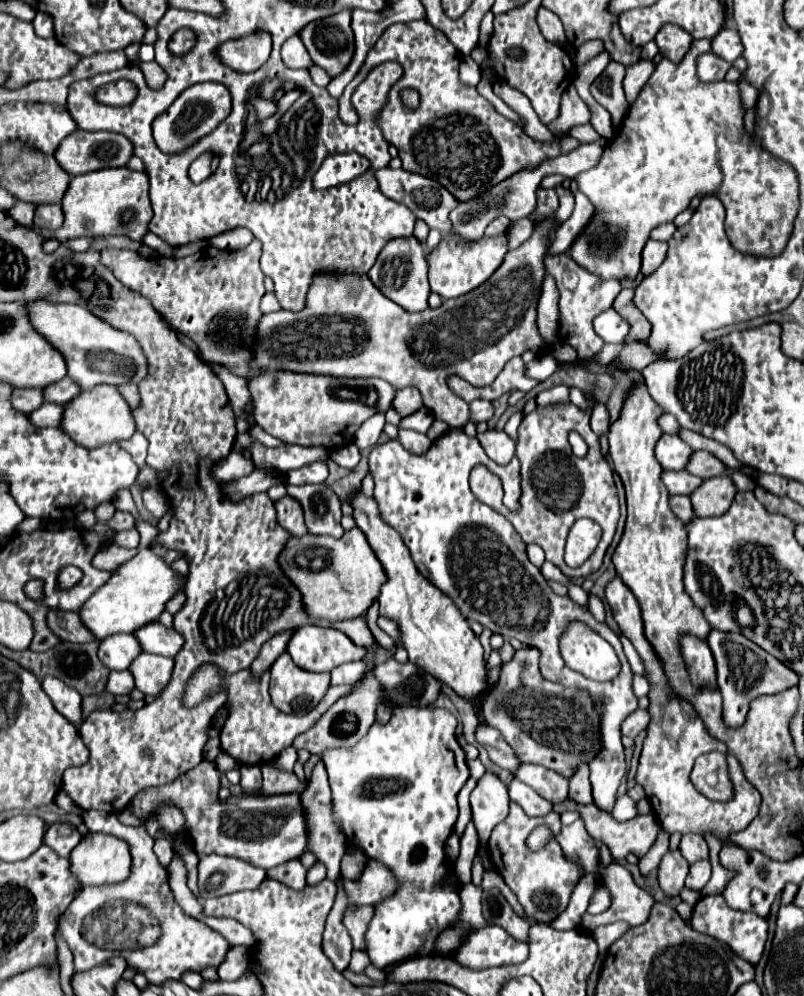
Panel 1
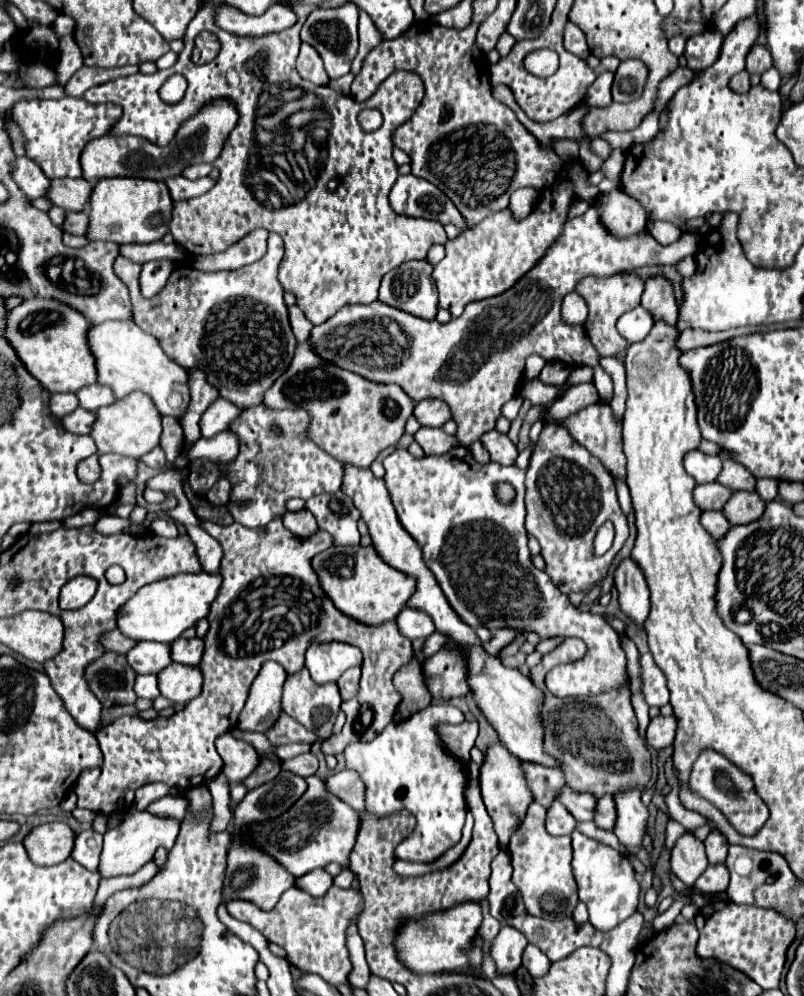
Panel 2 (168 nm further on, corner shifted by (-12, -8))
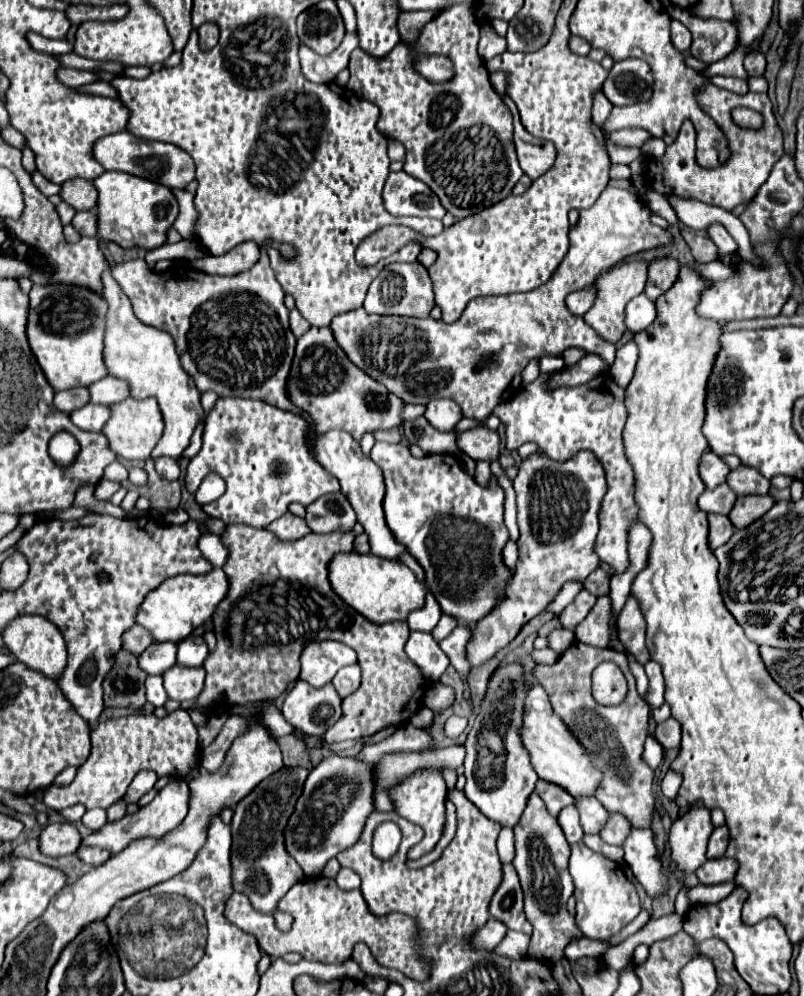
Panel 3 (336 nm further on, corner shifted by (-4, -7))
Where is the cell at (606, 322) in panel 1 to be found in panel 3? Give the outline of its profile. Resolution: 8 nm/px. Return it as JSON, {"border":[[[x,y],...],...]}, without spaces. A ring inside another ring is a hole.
{"border":[[[644,293],[632,299],[626,307],[626,327],[634,333],[646,329],[656,319],[656,305]]]}

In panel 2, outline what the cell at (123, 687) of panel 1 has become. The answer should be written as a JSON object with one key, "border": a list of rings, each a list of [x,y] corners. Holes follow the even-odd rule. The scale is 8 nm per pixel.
{"border":[[[150,674],[150,676],[136,676],[134,692],[136,692],[140,698],[154,700],[154,698],[160,694],[160,690],[156,688],[156,676],[154,676],[154,674]]]}

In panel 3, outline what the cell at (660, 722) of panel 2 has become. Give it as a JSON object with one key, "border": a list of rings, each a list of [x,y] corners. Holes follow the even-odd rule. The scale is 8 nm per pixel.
{"border":[[[674,717],[658,723],[658,727],[656,727],[656,739],[666,749],[680,747],[680,741],[682,741],[682,727],[680,727],[680,723]]]}

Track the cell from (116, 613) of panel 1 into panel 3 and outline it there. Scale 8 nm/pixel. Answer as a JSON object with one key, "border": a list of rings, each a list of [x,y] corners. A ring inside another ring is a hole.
{"border":[[[212,569],[206,575],[176,575],[166,579],[152,595],[148,595],[148,599],[144,599],[144,607],[140,607],[136,619],[142,627],[152,631],[156,641],[178,643],[214,615],[218,603],[228,595],[228,587],[228,577],[222,569]]]}

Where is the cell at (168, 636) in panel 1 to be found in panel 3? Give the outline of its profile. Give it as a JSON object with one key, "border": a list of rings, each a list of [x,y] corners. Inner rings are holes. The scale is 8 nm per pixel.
{"border":[[[190,635],[178,643],[178,663],[186,667],[200,667],[208,657],[208,647],[202,637]]]}

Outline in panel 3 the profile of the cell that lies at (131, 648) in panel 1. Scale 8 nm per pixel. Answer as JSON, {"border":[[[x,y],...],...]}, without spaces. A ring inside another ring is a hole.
{"border":[[[164,641],[164,643],[154,643],[140,655],[140,667],[148,671],[168,671],[170,667],[176,665],[176,649],[178,643]]]}

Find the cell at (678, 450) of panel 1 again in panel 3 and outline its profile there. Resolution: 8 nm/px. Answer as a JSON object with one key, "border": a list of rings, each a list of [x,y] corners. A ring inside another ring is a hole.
{"border":[[[712,451],[704,453],[704,459],[700,463],[700,475],[702,475],[708,489],[714,489],[720,483],[724,483],[728,473],[730,473],[730,467],[722,461],[722,457],[714,455]]]}

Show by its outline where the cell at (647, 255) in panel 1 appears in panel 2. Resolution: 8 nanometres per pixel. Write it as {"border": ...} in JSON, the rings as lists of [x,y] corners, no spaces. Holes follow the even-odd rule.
{"border":[[[686,256],[686,258],[678,260],[674,266],[676,266],[676,270],[678,270],[682,276],[692,276],[692,274],[694,274],[694,268],[696,268],[696,262],[694,262],[692,256]]]}

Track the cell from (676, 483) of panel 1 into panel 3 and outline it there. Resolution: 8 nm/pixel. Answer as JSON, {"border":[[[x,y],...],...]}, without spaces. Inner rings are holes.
{"border":[[[722,483],[716,489],[706,489],[698,499],[698,507],[702,511],[720,513],[720,515],[728,515],[734,503],[736,503],[736,493],[726,483]]]}

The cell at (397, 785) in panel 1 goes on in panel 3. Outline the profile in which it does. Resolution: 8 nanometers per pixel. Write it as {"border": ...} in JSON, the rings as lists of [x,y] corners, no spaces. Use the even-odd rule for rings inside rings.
{"border":[[[430,769],[416,771],[412,777],[408,777],[398,787],[392,789],[392,801],[396,805],[396,813],[402,815],[408,821],[420,825],[424,829],[424,833],[426,833],[424,839],[408,851],[408,859],[418,859],[418,857],[426,855],[438,843],[438,839],[442,835],[442,827],[444,827],[444,811],[446,811],[444,803],[446,803],[446,795],[448,795],[448,789],[446,789],[446,783],[444,783],[442,775],[438,771],[430,771]]]}

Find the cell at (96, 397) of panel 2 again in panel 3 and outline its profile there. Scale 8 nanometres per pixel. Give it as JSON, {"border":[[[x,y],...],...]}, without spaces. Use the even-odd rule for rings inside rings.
{"border":[[[108,375],[100,381],[96,381],[94,385],[90,385],[90,391],[92,391],[92,403],[114,405],[114,403],[120,403],[128,397],[130,387],[126,381]]]}

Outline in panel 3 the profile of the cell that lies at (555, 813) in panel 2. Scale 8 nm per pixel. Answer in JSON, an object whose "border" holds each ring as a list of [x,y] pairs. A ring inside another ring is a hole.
{"border":[[[566,807],[560,815],[558,815],[558,823],[568,839],[570,845],[578,843],[584,837],[584,831],[580,827],[580,817],[578,817],[578,809],[576,807]]]}

